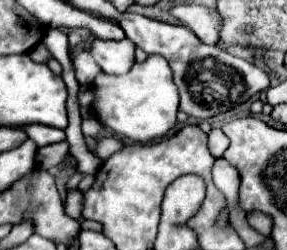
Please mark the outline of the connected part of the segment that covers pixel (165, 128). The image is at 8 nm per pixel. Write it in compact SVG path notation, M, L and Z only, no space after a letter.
M147 56L145 62L135 62L127 74L105 74L101 72L93 80L95 102L93 110L97 118L121 137L147 144L163 138L173 126L179 106L179 92L173 82L171 68L163 56Z

